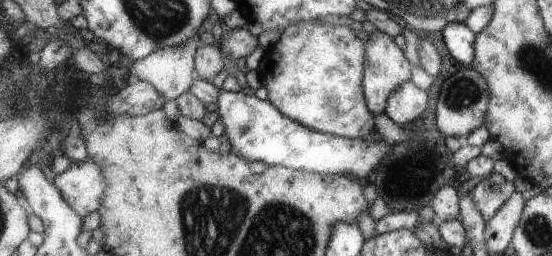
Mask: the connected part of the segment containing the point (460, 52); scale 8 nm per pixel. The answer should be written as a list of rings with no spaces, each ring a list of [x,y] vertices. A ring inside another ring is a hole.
[[[451,22],[441,30],[450,54],[462,65],[472,66],[477,34],[464,22]]]

